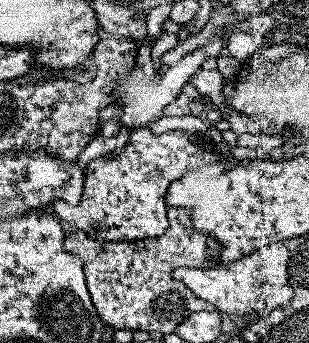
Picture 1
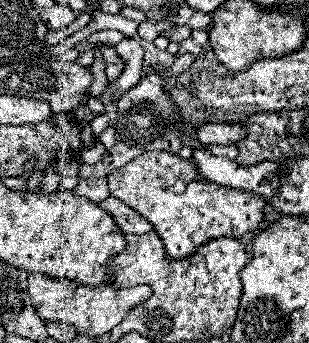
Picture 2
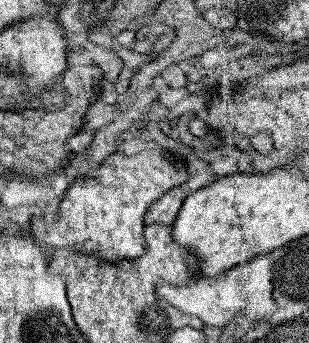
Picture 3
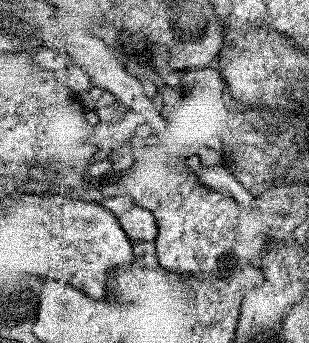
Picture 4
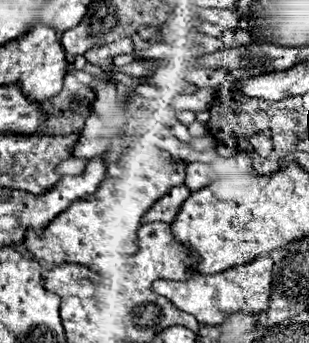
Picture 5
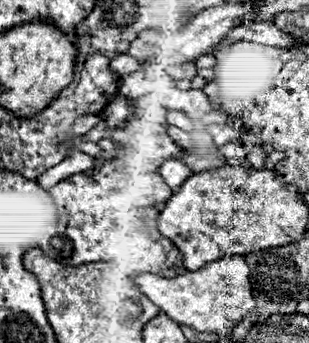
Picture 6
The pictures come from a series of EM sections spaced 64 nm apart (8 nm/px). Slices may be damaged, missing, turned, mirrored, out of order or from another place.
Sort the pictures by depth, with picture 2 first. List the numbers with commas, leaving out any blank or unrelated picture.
2, 5, 3, 1, 4, 6

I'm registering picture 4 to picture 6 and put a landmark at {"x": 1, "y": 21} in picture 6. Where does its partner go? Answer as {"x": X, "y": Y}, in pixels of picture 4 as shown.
{"x": 304, "y": 46}

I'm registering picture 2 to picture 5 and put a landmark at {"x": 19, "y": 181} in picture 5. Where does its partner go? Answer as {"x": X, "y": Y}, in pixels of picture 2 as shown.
{"x": 269, "y": 157}

